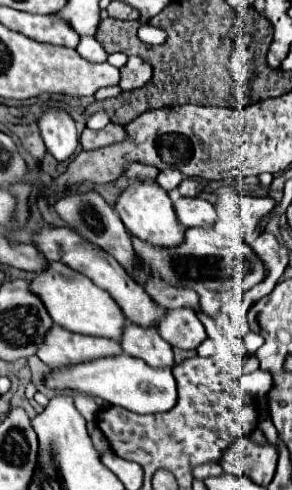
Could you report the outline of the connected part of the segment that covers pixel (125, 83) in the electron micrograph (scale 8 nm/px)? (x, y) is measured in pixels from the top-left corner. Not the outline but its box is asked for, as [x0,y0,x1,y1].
[119,56,151,90]

